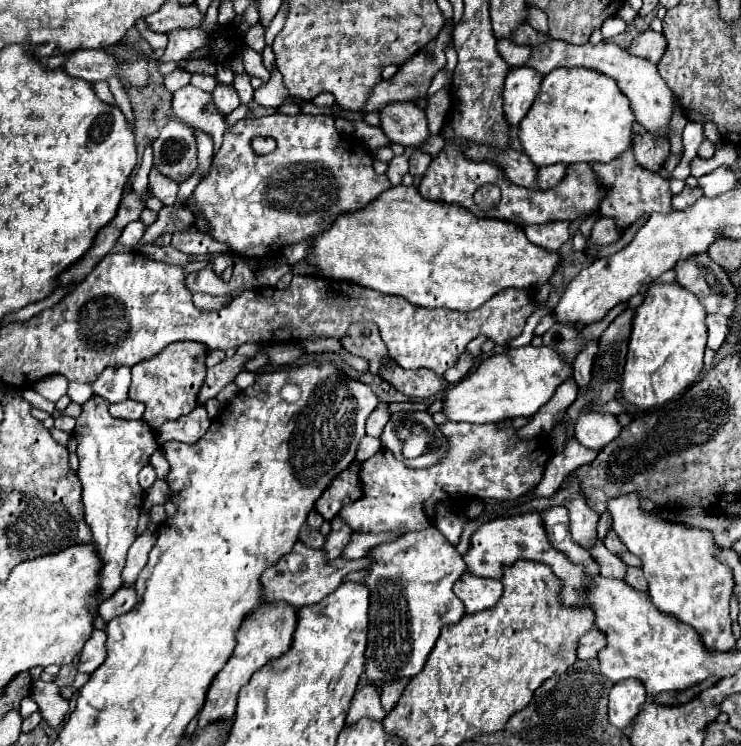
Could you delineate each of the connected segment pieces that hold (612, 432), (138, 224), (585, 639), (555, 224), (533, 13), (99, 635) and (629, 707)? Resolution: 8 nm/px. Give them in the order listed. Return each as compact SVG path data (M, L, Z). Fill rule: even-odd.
M586 413L574 425L574 437L588 449L600 451L620 435L620 423L610 413Z
M134 221L134 223L130 223L130 225L122 231L122 235L120 235L118 241L120 241L124 247L132 249L132 247L142 239L144 231L146 231L146 225L144 225L142 221Z
M592 629L592 631L588 631L586 635L582 635L582 637L578 639L576 655L578 655L578 659L588 661L588 659L594 659L596 653L598 653L602 647L604 647L604 635L602 635L600 631Z
M552 221L544 225L528 225L524 227L530 243L544 247L548 251L558 251L568 241L568 225L566 221Z
M534 5L526 7L526 21L538 31L538 33L548 33L548 19L546 13Z
M94 631L92 637L86 641L82 653L80 653L78 671L90 675L94 669L98 669L102 665L104 659L106 659L106 633Z
M638 679L618 681L610 691L608 719L618 729L626 729L646 699L646 689Z

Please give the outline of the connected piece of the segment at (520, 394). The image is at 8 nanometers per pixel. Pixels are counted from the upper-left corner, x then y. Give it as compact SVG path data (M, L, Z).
M518 347L486 357L468 377L456 383L444 395L444 415L448 421L466 423L498 423L504 419L530 417L550 401L556 387L572 377L572 367L566 365L550 347Z

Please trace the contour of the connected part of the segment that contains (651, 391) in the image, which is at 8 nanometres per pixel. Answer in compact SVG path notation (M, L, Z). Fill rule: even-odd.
M678 283L650 285L644 303L636 309L622 375L620 393L628 403L640 411L654 409L698 381L706 349L704 319L706 311L698 297Z

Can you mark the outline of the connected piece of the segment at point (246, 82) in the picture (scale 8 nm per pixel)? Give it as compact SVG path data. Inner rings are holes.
M234 74L234 88L236 89L241 104L247 104L254 98L254 92L251 85L251 77L248 74Z

